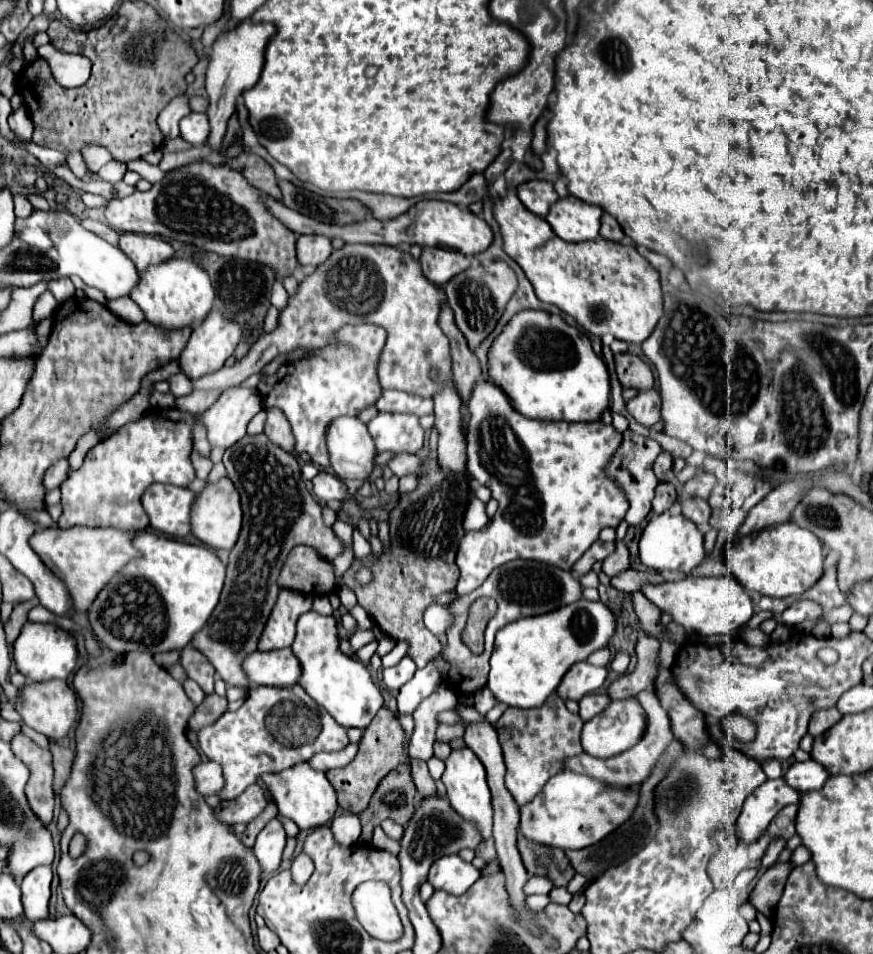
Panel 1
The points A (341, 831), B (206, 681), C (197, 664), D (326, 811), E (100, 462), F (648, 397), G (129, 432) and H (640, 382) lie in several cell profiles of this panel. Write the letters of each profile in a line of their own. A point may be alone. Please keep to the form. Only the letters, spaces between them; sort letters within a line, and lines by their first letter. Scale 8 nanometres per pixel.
A
B C
D
E G
F
H

